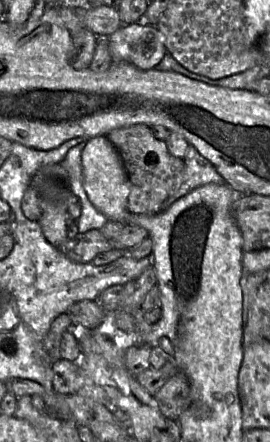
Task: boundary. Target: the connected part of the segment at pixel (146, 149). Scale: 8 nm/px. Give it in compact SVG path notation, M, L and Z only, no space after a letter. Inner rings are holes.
M145 124L114 129L106 137L117 149L127 172L131 186L128 197L129 212L139 215L159 213L161 205L182 185L185 161L173 156L166 142L156 138L150 127Z

